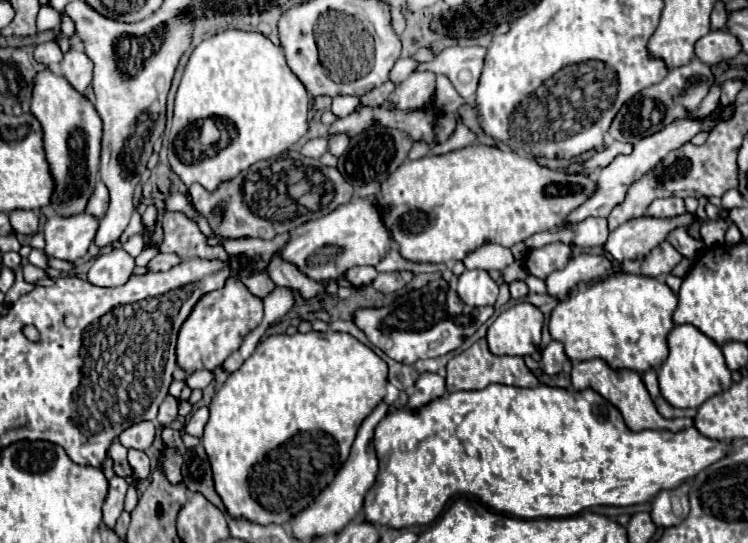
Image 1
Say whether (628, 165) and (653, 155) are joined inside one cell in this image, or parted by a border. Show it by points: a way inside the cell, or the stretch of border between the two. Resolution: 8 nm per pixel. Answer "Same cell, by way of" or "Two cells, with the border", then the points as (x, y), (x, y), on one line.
Same cell, by way of (641, 161)

